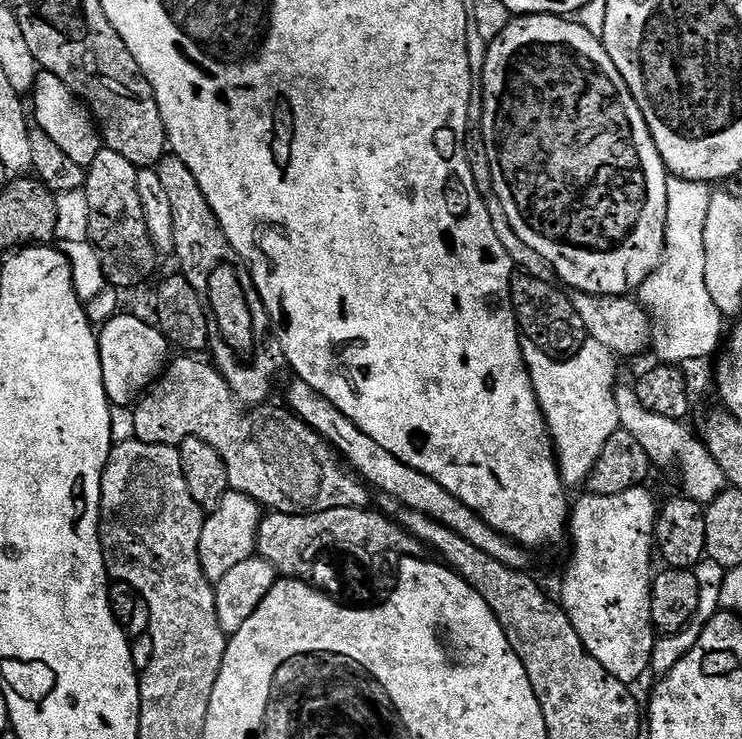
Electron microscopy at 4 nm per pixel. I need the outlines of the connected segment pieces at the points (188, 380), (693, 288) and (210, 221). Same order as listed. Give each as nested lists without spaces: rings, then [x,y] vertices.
[[[184,354],[179,358],[181,360],[173,359],[165,367],[160,379],[135,405],[135,439],[173,446],[180,445],[191,436],[202,438],[202,442],[210,442],[210,446],[214,446],[214,450],[218,450],[218,454],[222,454],[222,458],[226,460],[229,489],[241,492],[273,513],[285,512],[287,516],[306,516],[313,512],[333,512],[339,508],[367,509],[369,489],[341,463],[332,445],[323,440],[305,420],[284,406],[256,406],[251,411],[243,407],[236,408],[238,397],[224,381],[219,367],[212,365],[211,368],[206,361],[200,360],[204,358],[197,358],[192,354]]]
[[[669,182],[666,186],[664,257],[638,290],[640,304],[647,309],[655,327],[660,327],[664,335],[655,335],[650,345],[651,351],[656,351],[655,359],[662,364],[684,366],[687,360],[715,357],[726,332],[725,317],[720,315],[718,306],[714,306],[710,290],[706,290],[704,235],[706,213],[710,210],[713,191],[713,185],[708,182]]]
[[[168,154],[155,167],[158,178],[162,178],[162,186],[170,198],[170,210],[174,214],[175,259],[180,264],[180,274],[191,284],[199,285],[202,276],[207,276],[222,262],[231,259],[236,251],[224,236],[218,218],[210,210],[194,174],[178,157]]]

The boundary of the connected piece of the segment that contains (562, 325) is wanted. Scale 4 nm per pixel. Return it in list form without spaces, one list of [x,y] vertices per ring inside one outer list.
[[[525,274],[513,275],[512,309],[516,315],[516,325],[531,347],[541,348],[549,354],[574,354],[586,339],[584,326],[582,318],[575,312],[573,301],[568,296],[564,297],[559,290],[552,282],[540,281]]]

